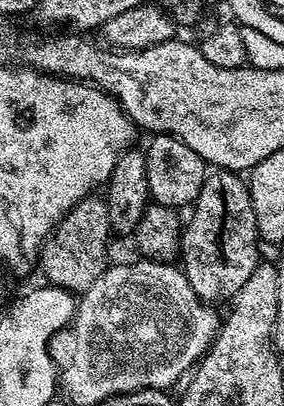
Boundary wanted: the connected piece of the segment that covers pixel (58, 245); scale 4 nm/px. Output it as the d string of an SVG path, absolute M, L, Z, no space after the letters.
M90 194L67 213L50 232L39 253L39 272L46 276L54 288L64 288L67 292L84 294L93 283L105 273L109 260L109 215L104 199Z

